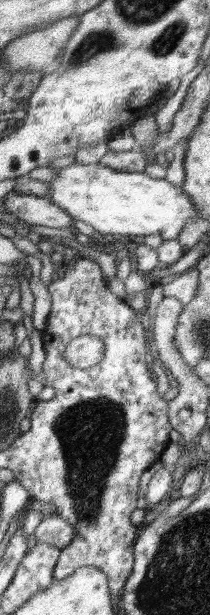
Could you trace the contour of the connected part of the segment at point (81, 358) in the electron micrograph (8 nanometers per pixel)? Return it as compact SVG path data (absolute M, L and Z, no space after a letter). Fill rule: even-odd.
M87 334L71 340L63 352L63 357L73 366L86 369L97 365L103 359L105 344L99 336Z

